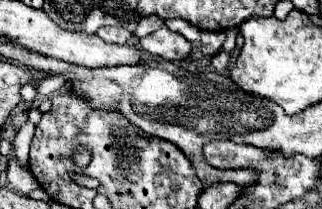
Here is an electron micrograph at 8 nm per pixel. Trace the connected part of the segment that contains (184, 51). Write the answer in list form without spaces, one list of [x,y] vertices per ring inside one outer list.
[[[167,26],[159,28],[157,32],[145,36],[141,46],[151,56],[161,56],[163,60],[183,60],[191,52],[191,42],[177,32],[171,32]]]

